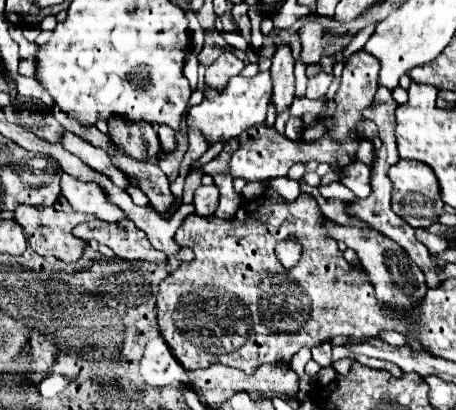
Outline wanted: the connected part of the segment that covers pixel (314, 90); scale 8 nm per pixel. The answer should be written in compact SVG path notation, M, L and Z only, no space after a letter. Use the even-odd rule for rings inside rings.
M318 73L316 77L312 77L312 79L308 81L306 97L308 97L308 99L320 99L320 97L328 91L332 79L334 79L334 75L328 75L328 73Z

